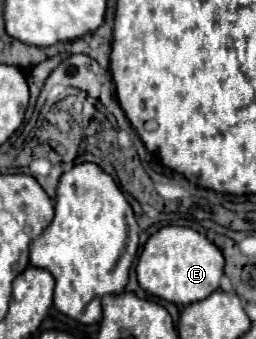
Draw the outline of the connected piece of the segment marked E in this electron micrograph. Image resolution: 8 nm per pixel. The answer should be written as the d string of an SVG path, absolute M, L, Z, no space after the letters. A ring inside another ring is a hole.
M164 226L148 238L138 258L136 272L140 286L148 294L176 306L188 306L196 300L204 300L204 296L210 296L220 288L224 256L206 236L198 234L196 230L184 226Z

